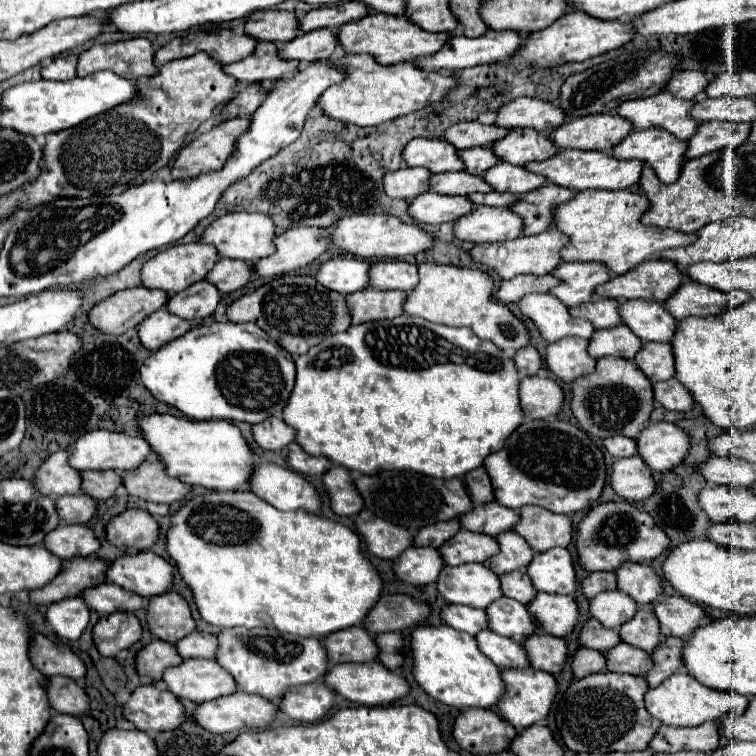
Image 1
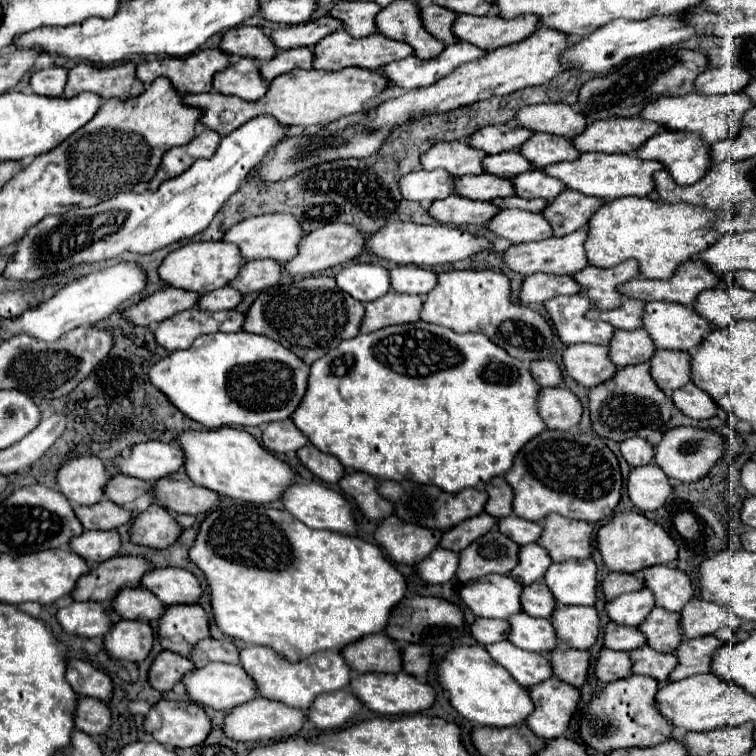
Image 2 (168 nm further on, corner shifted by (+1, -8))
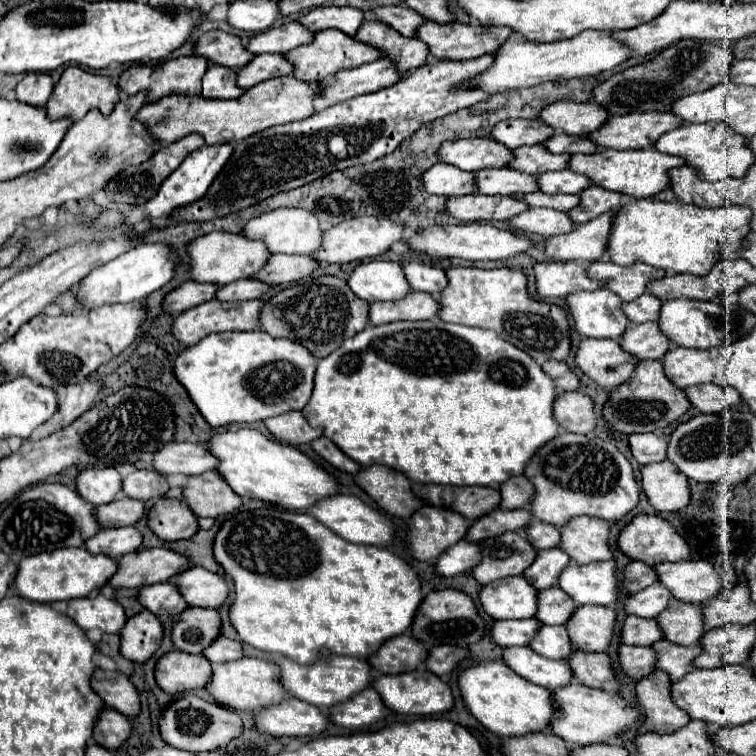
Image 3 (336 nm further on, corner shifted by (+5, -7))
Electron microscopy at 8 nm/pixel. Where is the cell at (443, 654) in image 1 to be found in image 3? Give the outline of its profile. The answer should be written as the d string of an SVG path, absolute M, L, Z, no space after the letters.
M486 661L466 669L460 675L460 693L470 713L492 733L500 737L522 737L528 733L544 733L554 719L552 693L514 673L502 661Z

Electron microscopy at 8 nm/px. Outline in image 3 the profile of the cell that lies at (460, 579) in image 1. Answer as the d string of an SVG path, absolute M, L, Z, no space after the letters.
M522 575L498 579L480 591L480 603L494 619L528 619L536 615L538 591Z

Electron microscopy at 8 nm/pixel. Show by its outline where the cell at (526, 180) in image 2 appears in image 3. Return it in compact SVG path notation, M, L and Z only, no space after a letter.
M564 169L564 171L550 171L538 175L538 185L540 191L544 193L582 193L592 183L586 175Z

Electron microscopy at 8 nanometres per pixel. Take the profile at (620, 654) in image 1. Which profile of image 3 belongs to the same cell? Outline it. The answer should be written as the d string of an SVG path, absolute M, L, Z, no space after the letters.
M662 639L660 643L654 643L652 647L656 647L656 653L658 653L656 667L660 671L668 671L672 683L680 681L686 673L690 673L694 669L692 663L700 655L700 651L702 651L702 645L684 647L684 645L670 643L666 639Z

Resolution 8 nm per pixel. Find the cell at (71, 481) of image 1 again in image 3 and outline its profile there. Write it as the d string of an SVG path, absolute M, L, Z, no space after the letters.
M114 467L84 469L76 479L76 489L88 503L104 505L120 495L122 477Z

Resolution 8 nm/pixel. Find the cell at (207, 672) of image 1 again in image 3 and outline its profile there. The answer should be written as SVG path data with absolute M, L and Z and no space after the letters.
M242 657L238 661L230 663L216 663L212 665L214 673L208 681L206 689L216 697L218 703L228 705L238 711L260 711L264 707L280 703L284 697L288 697L288 691L280 683L280 667L276 663L254 659L254 657Z

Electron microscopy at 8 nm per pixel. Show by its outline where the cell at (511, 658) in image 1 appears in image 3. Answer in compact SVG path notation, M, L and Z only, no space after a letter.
M506 647L504 663L524 679L530 679L532 683L542 685L550 691L568 685L574 677L566 661L544 659L542 655L534 653L530 647Z

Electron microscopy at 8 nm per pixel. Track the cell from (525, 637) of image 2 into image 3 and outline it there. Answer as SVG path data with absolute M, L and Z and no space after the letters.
M542 625L536 639L532 639L530 647L540 653L542 657L548 657L548 659L556 659L556 661L562 661L562 659L568 659L574 651L572 643L570 643L570 637L568 637L568 631L566 627L552 627L552 625Z

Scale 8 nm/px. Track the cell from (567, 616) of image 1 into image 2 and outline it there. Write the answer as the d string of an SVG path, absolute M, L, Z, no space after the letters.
M556 606L550 622L556 630L558 646L588 650L598 636L598 612L592 606Z

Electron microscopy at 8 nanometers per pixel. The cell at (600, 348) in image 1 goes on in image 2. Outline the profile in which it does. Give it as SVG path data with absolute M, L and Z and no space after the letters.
M642 328L636 330L616 330L610 344L610 360L622 368L630 364L642 364L648 362L654 354L654 344L648 334L642 332Z

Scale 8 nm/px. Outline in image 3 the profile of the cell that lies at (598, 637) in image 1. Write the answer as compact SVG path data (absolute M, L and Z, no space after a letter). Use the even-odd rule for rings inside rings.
M636 615L626 617L624 629L622 629L622 643L652 645L660 639L664 639L664 633L656 619L646 619L646 617L636 617ZM644 639L648 639L648 641L644 641Z

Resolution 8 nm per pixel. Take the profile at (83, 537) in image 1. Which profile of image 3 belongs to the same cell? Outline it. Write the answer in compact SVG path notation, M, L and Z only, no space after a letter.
M118 527L118 529L102 529L88 543L86 549L90 553L104 553L108 557L120 559L126 553L138 551L142 545L142 533L136 527Z

